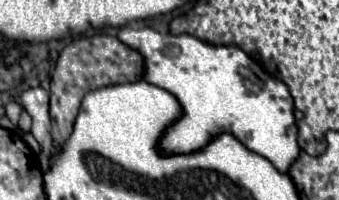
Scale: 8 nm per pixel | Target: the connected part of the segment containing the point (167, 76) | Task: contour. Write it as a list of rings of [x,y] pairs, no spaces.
[[[130,26],[120,28],[118,38],[144,56],[144,66],[146,66],[144,80],[148,84],[154,84],[154,86],[160,86],[160,88],[172,92],[184,108],[182,118],[176,124],[172,124],[160,140],[160,148],[166,154],[186,154],[186,152],[200,150],[216,134],[230,132],[246,148],[268,158],[280,172],[288,172],[288,166],[298,158],[298,152],[300,152],[298,142],[296,142],[296,120],[294,120],[292,96],[280,80],[276,80],[268,72],[264,72],[240,48],[212,46],[212,44],[202,42],[188,34],[174,36],[174,34],[160,34],[152,28],[130,28]]]

